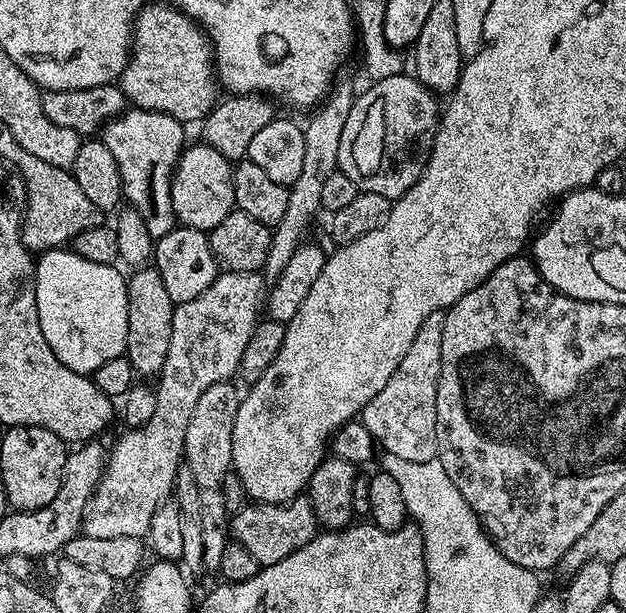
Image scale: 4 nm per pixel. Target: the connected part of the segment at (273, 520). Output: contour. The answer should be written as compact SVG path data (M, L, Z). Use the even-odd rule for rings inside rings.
M300 495L286 505L277 503L247 503L242 509L230 514L229 533L234 544L245 547L260 567L281 563L285 555L293 555L295 549L305 547L320 532L321 526L311 506L310 496Z

